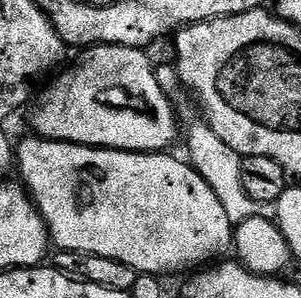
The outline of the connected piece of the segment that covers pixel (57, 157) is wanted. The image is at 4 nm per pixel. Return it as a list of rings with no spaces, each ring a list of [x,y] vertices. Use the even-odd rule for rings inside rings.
[[[31,139],[18,140],[17,143],[17,171],[18,178],[25,188],[31,200],[35,202],[35,208],[41,213],[41,217],[47,223],[47,234],[50,242],[61,251],[76,251],[77,253],[93,253],[97,257],[109,257],[113,261],[121,261],[121,265],[129,265],[134,271],[144,275],[157,275],[168,277],[174,271],[187,271],[202,268],[212,261],[218,260],[226,251],[233,247],[233,224],[221,201],[217,201],[217,193],[209,189],[205,177],[196,173],[190,162],[174,159],[171,153],[152,153],[149,151],[109,151],[106,147],[83,147],[79,143],[65,143],[57,139]]]

